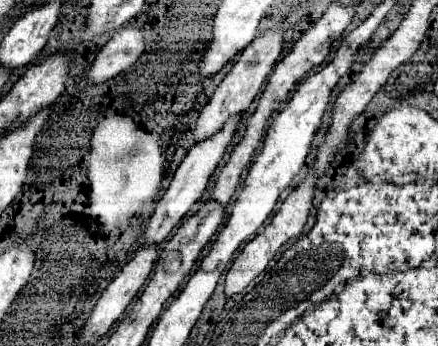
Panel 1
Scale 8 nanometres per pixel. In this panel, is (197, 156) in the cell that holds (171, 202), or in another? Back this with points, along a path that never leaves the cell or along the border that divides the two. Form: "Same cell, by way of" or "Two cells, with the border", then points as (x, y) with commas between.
Same cell, by way of (189, 190)

